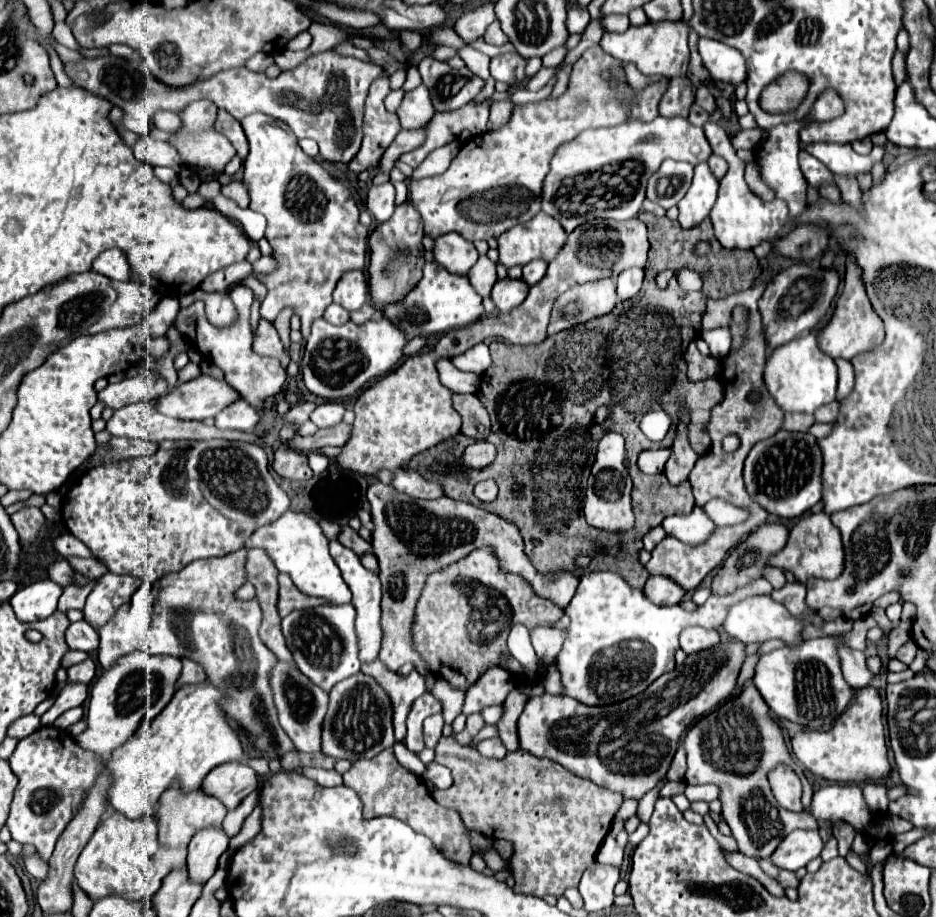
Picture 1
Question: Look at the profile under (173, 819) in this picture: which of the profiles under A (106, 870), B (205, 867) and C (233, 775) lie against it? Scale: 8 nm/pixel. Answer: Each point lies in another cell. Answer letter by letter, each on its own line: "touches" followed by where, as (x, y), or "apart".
A: touches (158, 835)
B: touches (202, 829)
C: touches (215, 797)

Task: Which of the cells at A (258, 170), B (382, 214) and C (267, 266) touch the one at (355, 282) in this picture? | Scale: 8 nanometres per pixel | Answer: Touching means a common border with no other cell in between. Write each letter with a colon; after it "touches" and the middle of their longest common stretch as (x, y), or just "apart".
A: touches (341, 277)
B: apart
C: apart

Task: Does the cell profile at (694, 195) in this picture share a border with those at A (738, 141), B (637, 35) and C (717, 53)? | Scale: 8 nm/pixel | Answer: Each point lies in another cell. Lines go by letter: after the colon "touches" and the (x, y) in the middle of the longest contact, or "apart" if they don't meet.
A: apart
B: apart
C: apart

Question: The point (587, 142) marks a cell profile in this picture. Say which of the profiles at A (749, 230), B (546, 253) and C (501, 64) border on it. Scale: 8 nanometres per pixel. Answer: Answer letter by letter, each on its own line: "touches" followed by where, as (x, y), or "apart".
A: touches (707, 140)
B: touches (556, 219)
C: apart

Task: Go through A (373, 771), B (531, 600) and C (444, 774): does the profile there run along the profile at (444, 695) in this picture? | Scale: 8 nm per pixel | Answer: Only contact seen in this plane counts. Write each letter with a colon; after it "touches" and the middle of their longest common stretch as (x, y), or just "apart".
A: apart
B: touches (450, 683)
C: apart

